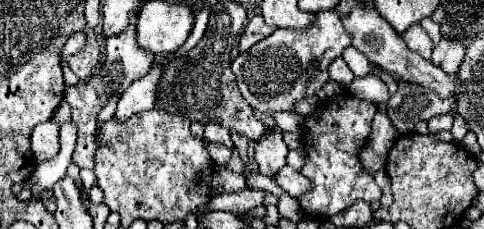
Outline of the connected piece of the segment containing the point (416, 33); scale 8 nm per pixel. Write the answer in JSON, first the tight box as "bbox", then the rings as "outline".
{"bbox":[402,25,434,59],"outline":[[[420,25],[408,27],[408,31],[402,33],[402,39],[406,41],[408,49],[412,49],[412,51],[420,53],[422,57],[430,59],[430,53],[432,53],[432,47],[434,47],[434,45],[432,45],[430,37],[426,35],[426,31],[424,31]]]}

